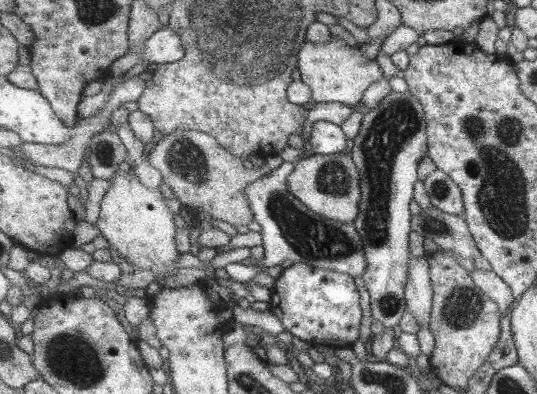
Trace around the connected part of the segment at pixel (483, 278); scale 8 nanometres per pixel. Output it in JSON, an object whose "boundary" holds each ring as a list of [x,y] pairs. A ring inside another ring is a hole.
{"boundary":[[[475,268],[470,272],[472,280],[477,284],[478,290],[484,292],[484,296],[494,299],[501,307],[502,315],[511,314],[514,304],[514,293],[506,281],[494,271],[484,271]]]}

